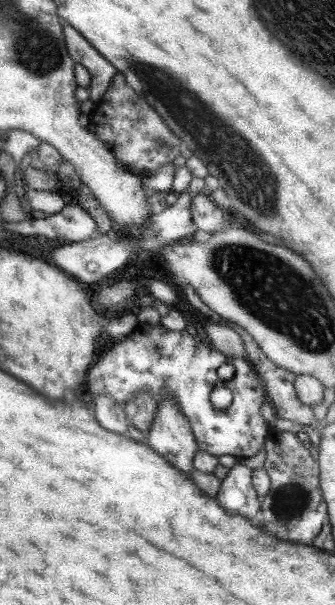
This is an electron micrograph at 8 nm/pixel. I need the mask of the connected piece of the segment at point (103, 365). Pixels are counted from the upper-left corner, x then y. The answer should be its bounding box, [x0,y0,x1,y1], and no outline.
[86,324,271,459]

